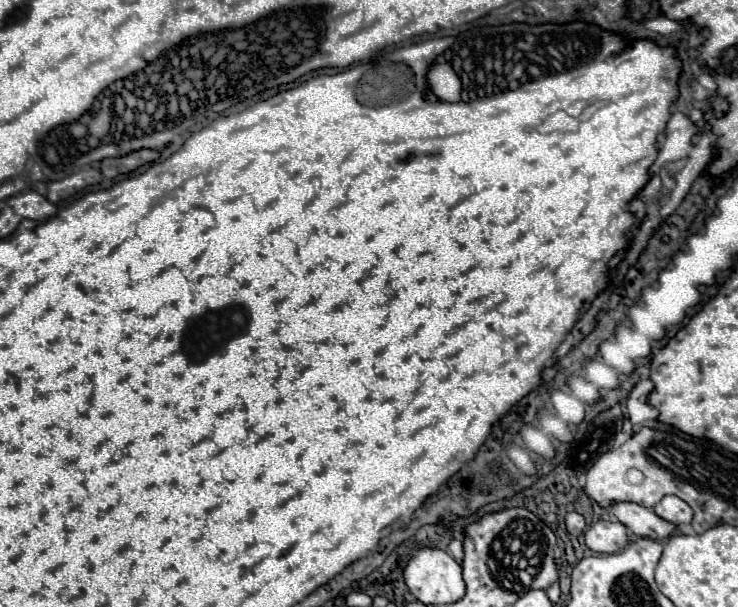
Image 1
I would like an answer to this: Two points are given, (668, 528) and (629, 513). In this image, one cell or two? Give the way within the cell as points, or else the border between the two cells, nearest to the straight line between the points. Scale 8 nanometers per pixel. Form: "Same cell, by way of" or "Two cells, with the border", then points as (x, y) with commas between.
Same cell, by way of (651, 521)

